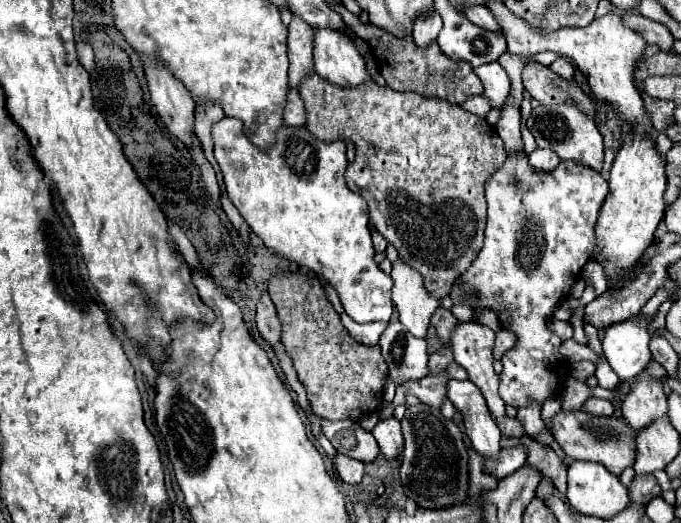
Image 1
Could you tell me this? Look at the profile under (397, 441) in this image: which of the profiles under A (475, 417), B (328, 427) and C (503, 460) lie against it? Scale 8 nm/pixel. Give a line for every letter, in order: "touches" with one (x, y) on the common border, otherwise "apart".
A: apart
B: touches (376, 442)
C: apart

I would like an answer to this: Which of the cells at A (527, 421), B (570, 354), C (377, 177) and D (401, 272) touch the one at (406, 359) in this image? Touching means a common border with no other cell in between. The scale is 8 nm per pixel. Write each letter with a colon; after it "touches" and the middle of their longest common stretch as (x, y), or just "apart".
A: apart
B: apart
C: apart
D: touches (410, 332)

